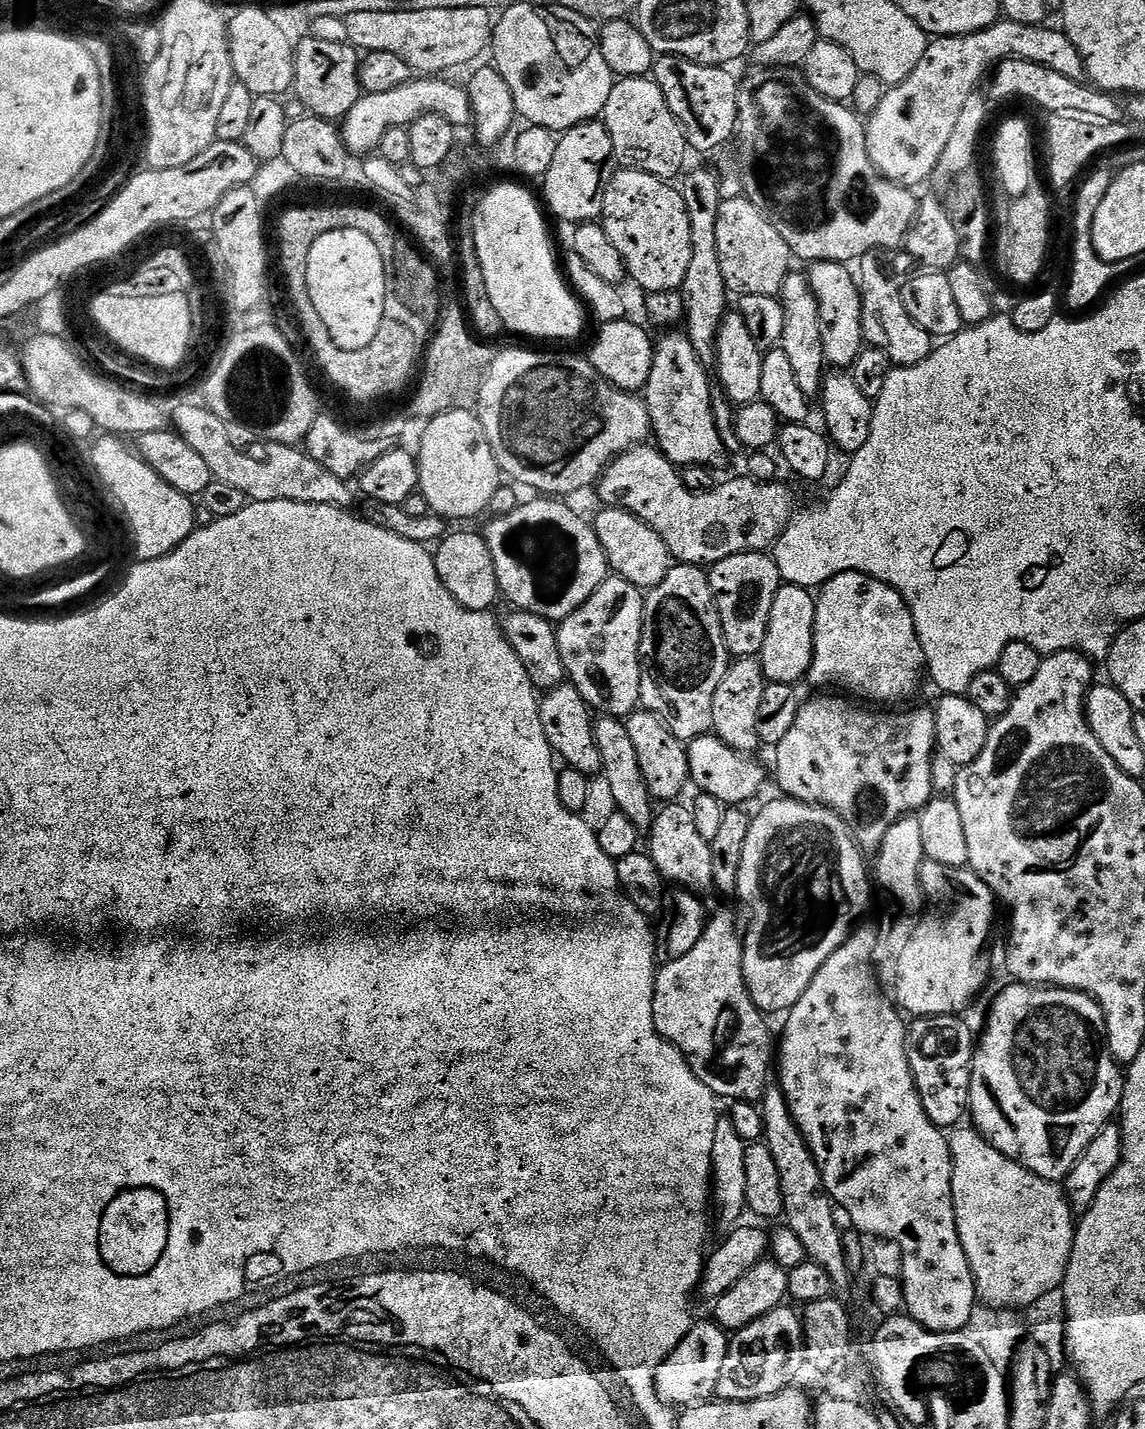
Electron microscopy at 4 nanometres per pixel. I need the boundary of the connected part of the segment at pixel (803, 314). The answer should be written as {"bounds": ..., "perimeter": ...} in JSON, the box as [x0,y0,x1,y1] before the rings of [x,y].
{"bounds":[778,270,826,397],"perimeter":[[[799,270],[789,272],[786,282],[782,282],[778,299],[782,306],[782,314],[786,314],[782,325],[782,338],[778,346],[786,354],[790,367],[794,369],[798,390],[802,390],[802,394],[806,397],[819,397],[820,389],[824,386],[826,361],[822,346],[822,322],[818,314],[818,300],[807,275]]]}

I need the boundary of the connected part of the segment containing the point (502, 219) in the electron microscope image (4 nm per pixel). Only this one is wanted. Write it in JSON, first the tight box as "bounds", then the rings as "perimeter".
{"bounds":[472,184,586,340],"perimeter":[[[500,184],[490,189],[481,198],[472,221],[478,262],[486,278],[486,290],[509,333],[512,331],[520,336],[533,336],[536,340],[572,340],[584,328],[586,308],[570,287],[561,265],[556,265],[556,252],[552,249],[552,240],[544,225],[545,213],[538,200],[537,204],[526,189],[516,184]]]}

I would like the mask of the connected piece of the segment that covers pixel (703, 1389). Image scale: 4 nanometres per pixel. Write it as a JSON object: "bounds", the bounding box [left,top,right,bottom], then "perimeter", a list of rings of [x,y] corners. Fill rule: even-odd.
{"bounds":[656,1323,729,1406],"perimeter":[[[693,1323],[684,1340],[664,1359],[662,1366],[658,1366],[656,1389],[660,1397],[673,1406],[688,1406],[711,1397],[716,1390],[718,1374],[722,1374],[722,1358],[726,1358],[728,1341],[729,1337],[717,1323]]]}

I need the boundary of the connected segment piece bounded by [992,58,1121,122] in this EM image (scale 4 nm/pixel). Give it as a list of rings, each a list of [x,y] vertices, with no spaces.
[[[1013,58],[1001,60],[995,72],[996,77],[992,80],[992,92],[996,96],[1025,96],[1028,100],[1036,100],[1037,106],[1045,108],[1045,113],[1048,114],[1055,112],[1087,114],[1097,121],[1107,122],[1116,122],[1121,119],[1119,117],[1121,100],[1119,95],[1089,86],[1079,80],[1066,78],[1065,75],[1058,74],[1058,70],[1050,70],[1046,66],[1035,64],[1029,60]]]

